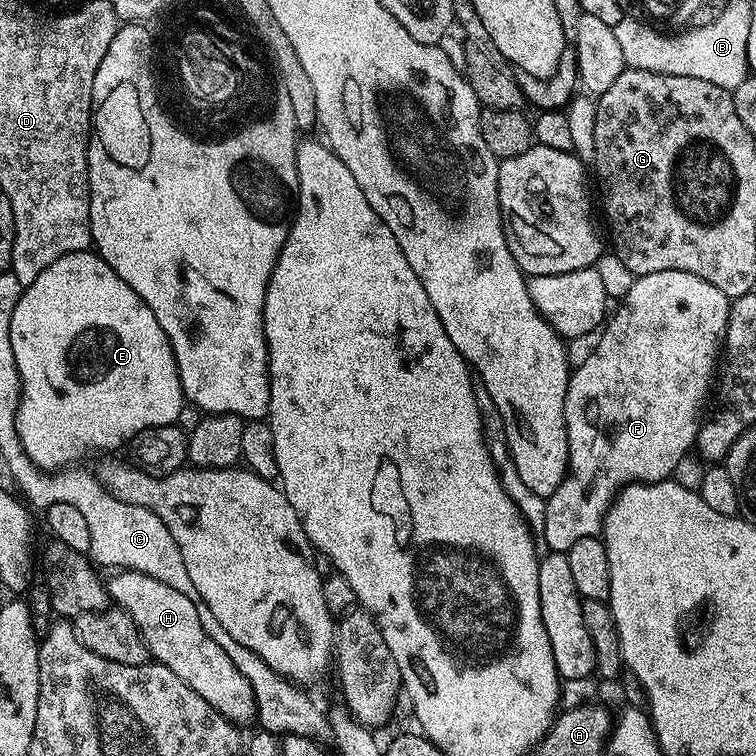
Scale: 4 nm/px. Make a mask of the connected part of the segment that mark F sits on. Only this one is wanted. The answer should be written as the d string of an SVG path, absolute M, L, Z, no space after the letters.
M662 270L654 274L637 276L633 279L630 290L626 293L624 299L619 301L617 308L620 309L616 313L613 311L607 317L602 331L599 333L599 336L601 335L600 341L595 341L590 355L575 365L574 371L568 378L568 390L564 403L564 421L568 434L568 471L564 480L558 486L558 490L554 490L554 494L547 497L544 505L542 539L544 539L545 549L548 552L567 554L570 546L574 546L574 542L578 542L578 538L600 536L608 510L612 507L621 488L627 488L630 484L656 484L660 480L669 479L675 473L678 462L682 462L682 458L693 451L696 433L699 432L702 423L700 407L704 404L704 395L707 394L708 387L711 384L713 387L714 377L718 372L718 357L721 355L724 335L728 329L729 307L730 298L726 294L722 294L722 290L718 290L718 286L710 286L710 282L706 282L689 272Z

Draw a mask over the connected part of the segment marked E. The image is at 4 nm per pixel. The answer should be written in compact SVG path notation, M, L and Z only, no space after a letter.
M95 251L71 252L58 262L46 266L34 282L30 282L21 291L18 298L18 306L14 306L14 314L10 320L10 340L14 346L14 362L18 362L18 374L20 375L20 405L16 411L16 433L24 447L24 453L32 459L37 468L51 474L57 470L63 470L69 466L76 466L87 452L104 452L100 454L112 454L115 448L125 447L126 442L130 442L142 430L153 428L154 426L166 426L177 423L186 409L182 382L178 374L178 366L174 358L174 350L168 341L166 330L158 326L158 318L154 318L154 310L146 306L114 270Z

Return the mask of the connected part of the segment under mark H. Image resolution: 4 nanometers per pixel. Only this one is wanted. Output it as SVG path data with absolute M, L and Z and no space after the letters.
M120 570L109 576L112 576L107 577L106 580L109 601L114 602L115 607L123 608L129 618L138 626L151 659L157 664L174 670L174 674L178 674L178 678L182 678L182 682L186 682L186 686L190 686L190 690L194 690L194 694L206 698L206 702L210 702L210 706L214 706L214 710L218 710L218 714L222 714L233 724L245 726L244 724L253 723L256 720L254 690L250 686L250 682L246 682L242 670L238 670L238 666L234 666L234 662L230 662L230 658L226 658L226 650L222 650L222 646L218 646L218 642L214 642L214 638L210 638L210 634L206 634L202 622L198 622L198 610L194 606L194 602L190 602L190 598L186 598L186 594L178 594L178 590L174 590L174 586L166 586L166 582L158 582L158 578L150 578L150 574Z

